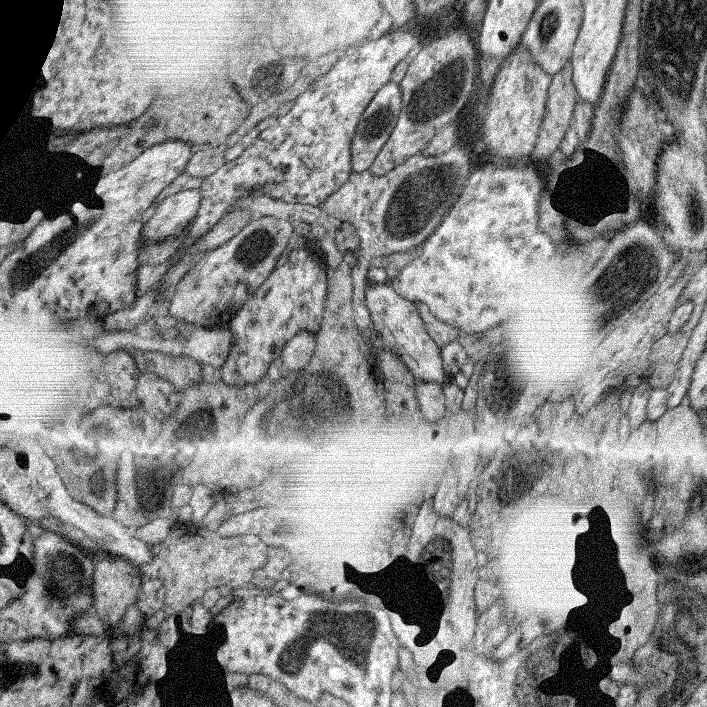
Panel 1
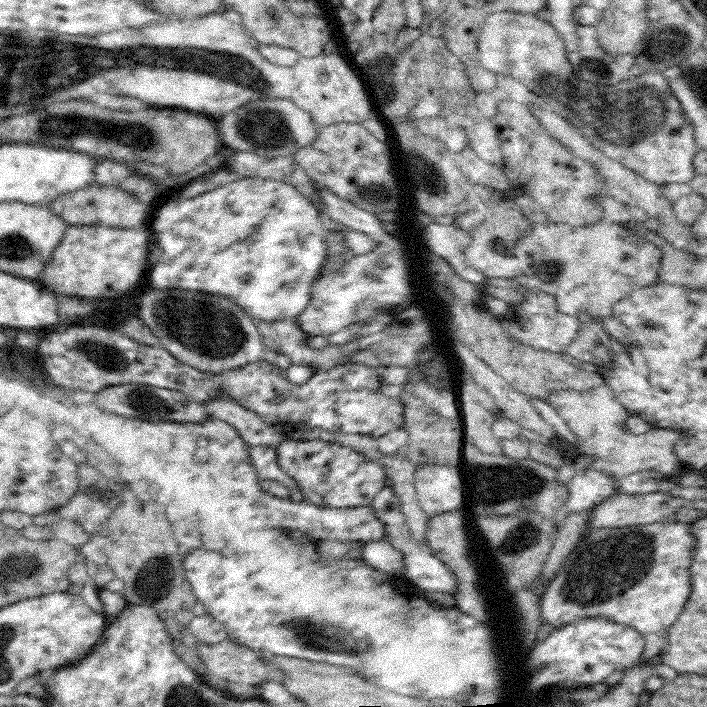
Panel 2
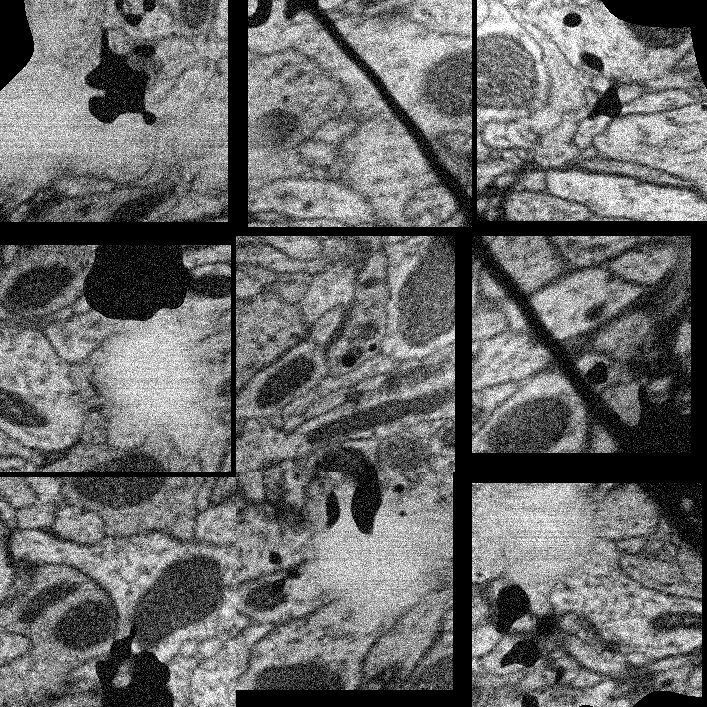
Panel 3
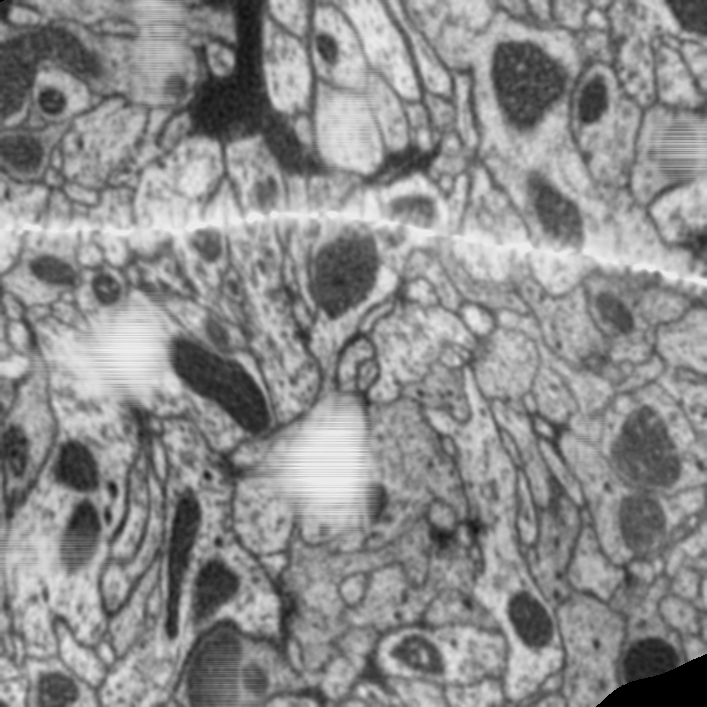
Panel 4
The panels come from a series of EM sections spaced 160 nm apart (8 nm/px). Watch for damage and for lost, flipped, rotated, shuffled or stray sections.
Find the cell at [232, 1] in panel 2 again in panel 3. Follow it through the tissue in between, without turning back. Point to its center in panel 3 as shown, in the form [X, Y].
[463, 7]

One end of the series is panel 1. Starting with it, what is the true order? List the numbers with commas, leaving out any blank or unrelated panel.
1, 2, 4, 3

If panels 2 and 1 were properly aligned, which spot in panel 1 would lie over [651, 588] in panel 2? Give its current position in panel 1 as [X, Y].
[28, 622]

